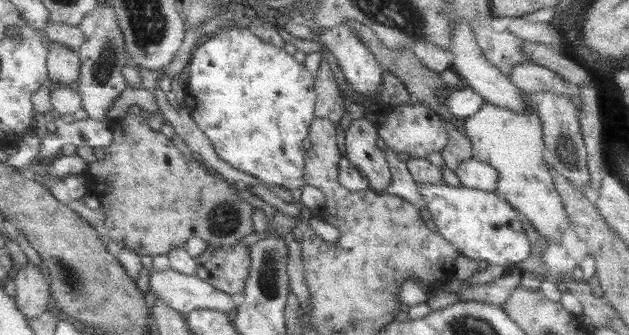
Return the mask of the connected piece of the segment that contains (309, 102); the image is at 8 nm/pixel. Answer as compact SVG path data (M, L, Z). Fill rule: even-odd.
M230 27L226 33L220 33L220 35L210 36L208 40L199 44L192 55L192 59L188 64L188 79L186 81L186 91L181 97L183 106L192 112L192 117L198 122L198 125L208 134L208 137L214 142L218 153L222 159L228 161L249 173L255 175L260 181L263 181L265 185L281 185L286 189L294 191L294 189L303 189L307 184L307 156L310 154L304 143L306 139L311 137L311 127L314 120L317 118L317 101L319 98L317 92L317 78L316 74L311 73L304 63L300 63L294 55L290 55L284 47L278 47L278 45L272 45L266 43L264 39L255 35L255 33L248 27Z

